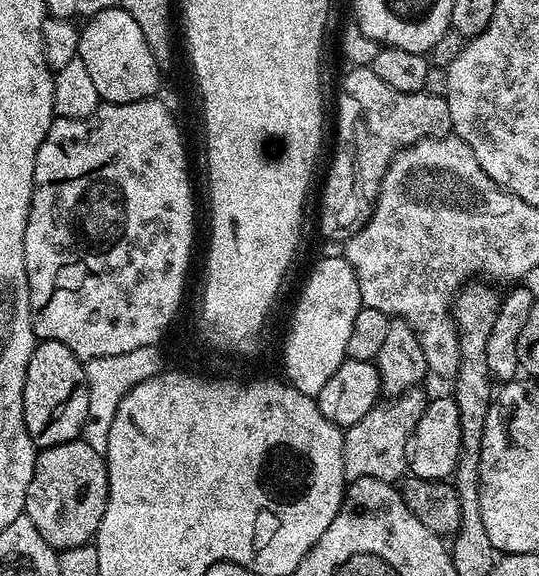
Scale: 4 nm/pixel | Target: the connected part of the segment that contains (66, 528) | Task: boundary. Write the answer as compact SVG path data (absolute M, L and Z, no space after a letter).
M78 437L70 443L60 443L54 447L42 447L37 451L35 469L31 477L31 485L27 485L25 498L25 515L35 521L35 529L39 529L39 537L47 541L54 551L60 553L67 549L84 547L92 544L97 538L97 530L103 521L103 513L107 509L109 496L109 470L105 467L105 457L95 453L91 445Z

